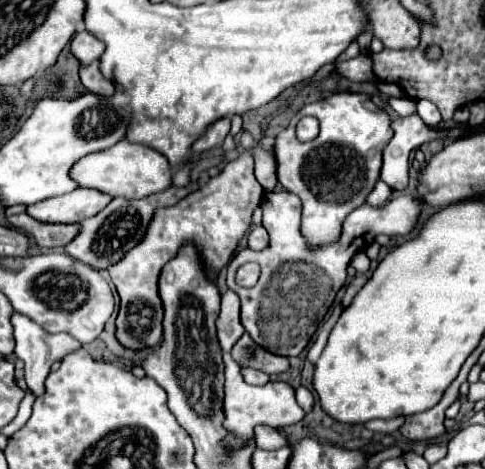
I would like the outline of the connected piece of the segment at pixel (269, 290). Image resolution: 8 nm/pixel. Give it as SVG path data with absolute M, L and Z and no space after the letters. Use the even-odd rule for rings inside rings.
M272 191L262 199L262 225L268 229L270 243L262 251L242 249L228 263L226 283L240 297L242 303L242 325L250 337L268 349L270 353L294 357L300 355L314 335L318 323L330 309L336 293L346 281L346 267L358 249L370 245L372 237L384 235L406 235L416 225L420 213L420 199L414 195L398 195L390 199L384 207L360 205L354 209L342 225L342 237L338 243L310 253L306 241L300 235L300 199L288 191ZM256 261L262 269L260 281L252 289L242 289L234 283L236 269L242 263Z

